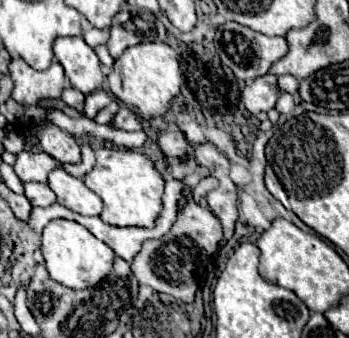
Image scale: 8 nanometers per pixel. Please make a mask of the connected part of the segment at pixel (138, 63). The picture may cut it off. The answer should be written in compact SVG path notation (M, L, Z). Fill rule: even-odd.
M149 42L127 48L121 58L115 60L107 78L111 92L119 102L133 108L141 120L151 120L155 116L163 116L169 110L171 100L179 94L183 74L179 70L177 54L169 44Z

